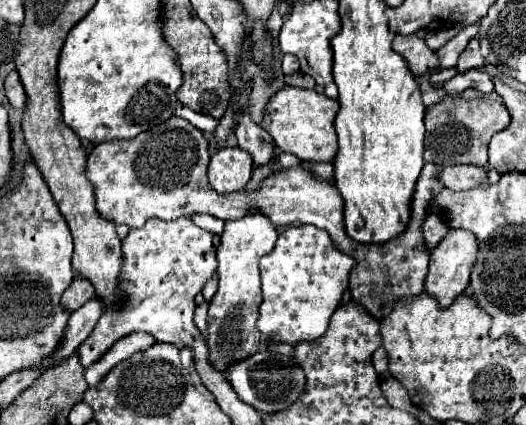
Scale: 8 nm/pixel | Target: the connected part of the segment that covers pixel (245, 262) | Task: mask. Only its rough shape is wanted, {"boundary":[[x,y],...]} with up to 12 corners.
{"boundary":[[261,213],[225,221],[209,303],[209,363],[255,355],[259,259],[277,227]]}

